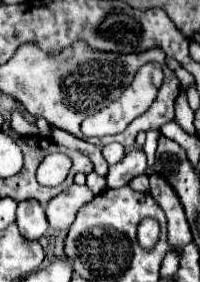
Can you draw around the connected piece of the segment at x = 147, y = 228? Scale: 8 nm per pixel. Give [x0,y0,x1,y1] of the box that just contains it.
[138,217,160,251]

